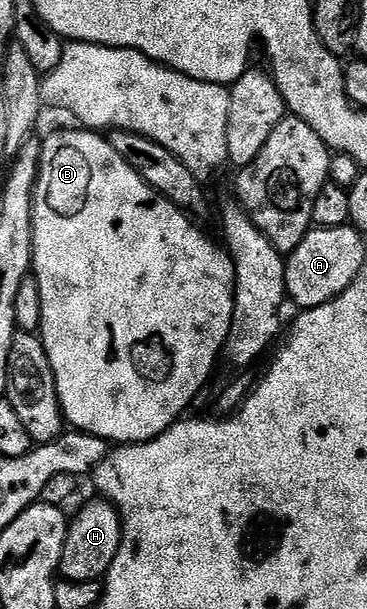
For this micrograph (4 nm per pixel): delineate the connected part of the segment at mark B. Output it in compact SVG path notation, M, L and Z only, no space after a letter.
M77 130L78 132L54 132L46 141L40 144L40 159L38 161L38 185L34 187L34 263L32 265L32 275L38 281L40 286L40 302L42 303L42 326L40 329L40 339L48 358L52 362L52 370L56 378L56 390L58 397L62 403L62 415L65 423L71 429L87 432L93 436L99 436L101 440L113 442L115 445L124 444L142 444L146 440L156 438L162 432L168 431L173 424L183 419L186 407L197 398L202 392L202 387L210 380L210 375L214 372L214 363L220 360L223 355L226 339L230 333L232 326L232 318L234 317L234 263L230 257L230 253L217 239L213 240L210 236L205 236L200 229L197 228L195 221L191 219L187 213L174 205L168 198L164 198L157 192L152 185L144 182L144 178L140 178L140 174L127 162L122 155L110 145L109 139L105 135L99 134L94 130Z

